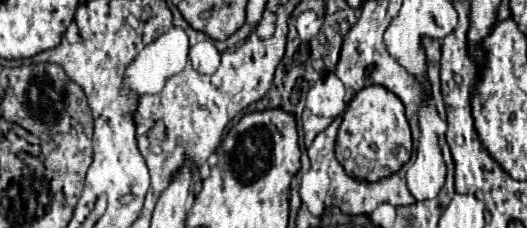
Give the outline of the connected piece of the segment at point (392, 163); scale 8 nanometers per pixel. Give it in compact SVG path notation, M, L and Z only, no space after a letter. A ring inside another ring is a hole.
M384 86L362 88L350 100L336 138L336 160L344 166L346 174L364 182L378 182L396 174L410 160L410 152L412 136L404 116L404 104ZM344 150L350 152L348 158L344 158Z

